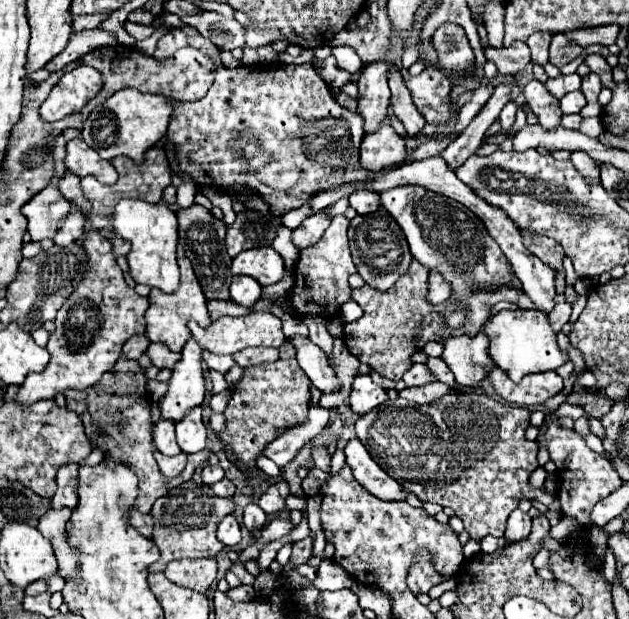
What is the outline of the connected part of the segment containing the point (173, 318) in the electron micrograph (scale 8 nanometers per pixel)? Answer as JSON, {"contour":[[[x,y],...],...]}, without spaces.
{"contour":[[[179,258],[179,268],[181,268],[181,286],[177,292],[161,292],[157,288],[151,290],[149,294],[149,300],[151,300],[151,306],[149,310],[145,312],[145,322],[147,322],[147,338],[151,342],[161,342],[165,344],[171,352],[181,352],[183,350],[183,344],[191,338],[191,332],[187,328],[187,322],[189,320],[197,320],[201,322],[201,326],[209,326],[211,320],[209,320],[209,314],[207,314],[207,298],[193,274],[193,268],[189,264],[187,258]]]}

